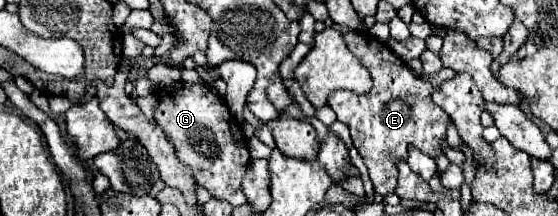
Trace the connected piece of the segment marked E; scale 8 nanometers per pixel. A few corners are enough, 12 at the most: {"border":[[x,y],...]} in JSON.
{"border":[[345,32],[369,94],[336,90],[371,182],[395,192],[407,148],[435,156],[449,114],[389,46]]}

